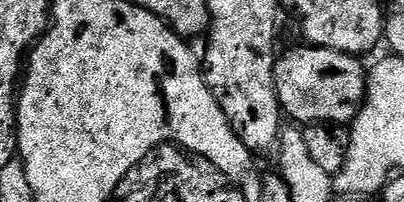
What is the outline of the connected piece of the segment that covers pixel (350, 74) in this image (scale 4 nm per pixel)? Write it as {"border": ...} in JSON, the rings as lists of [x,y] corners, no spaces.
{"border":[[[309,45],[305,49],[289,49],[276,58],[273,67],[273,78],[279,95],[279,103],[284,116],[290,122],[302,126],[332,125],[345,127],[354,121],[361,104],[365,101],[365,82],[367,80],[366,66],[361,66],[362,58],[352,53],[340,53],[334,49],[322,49],[320,45]]]}

